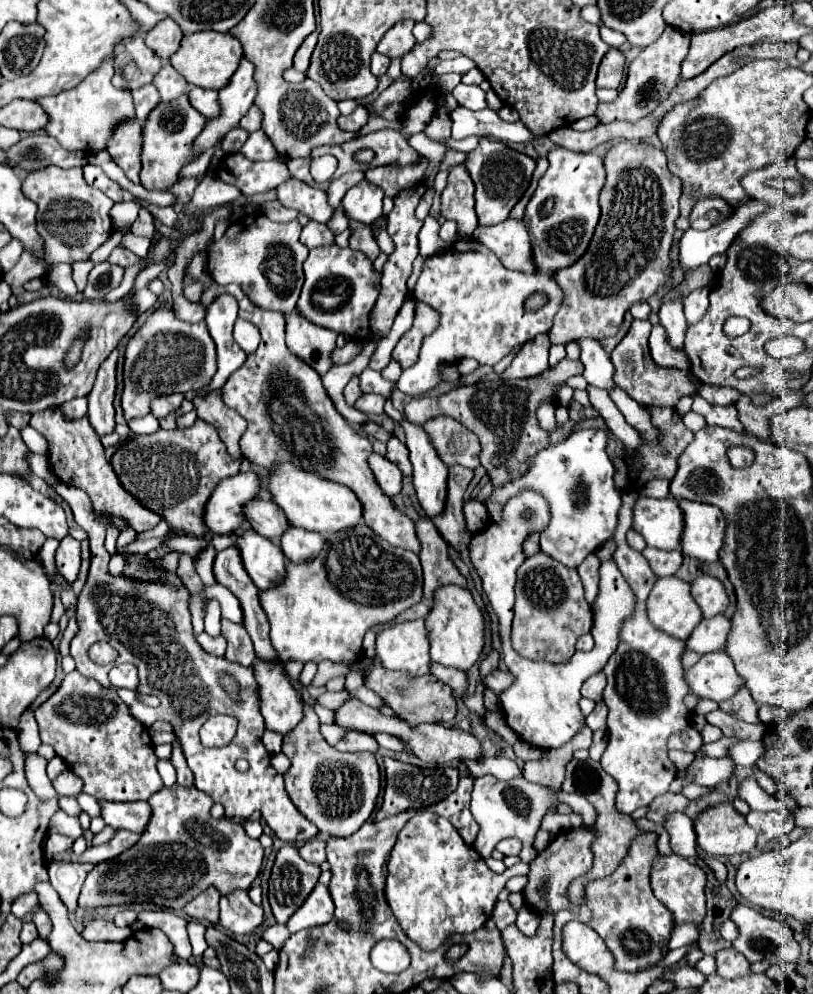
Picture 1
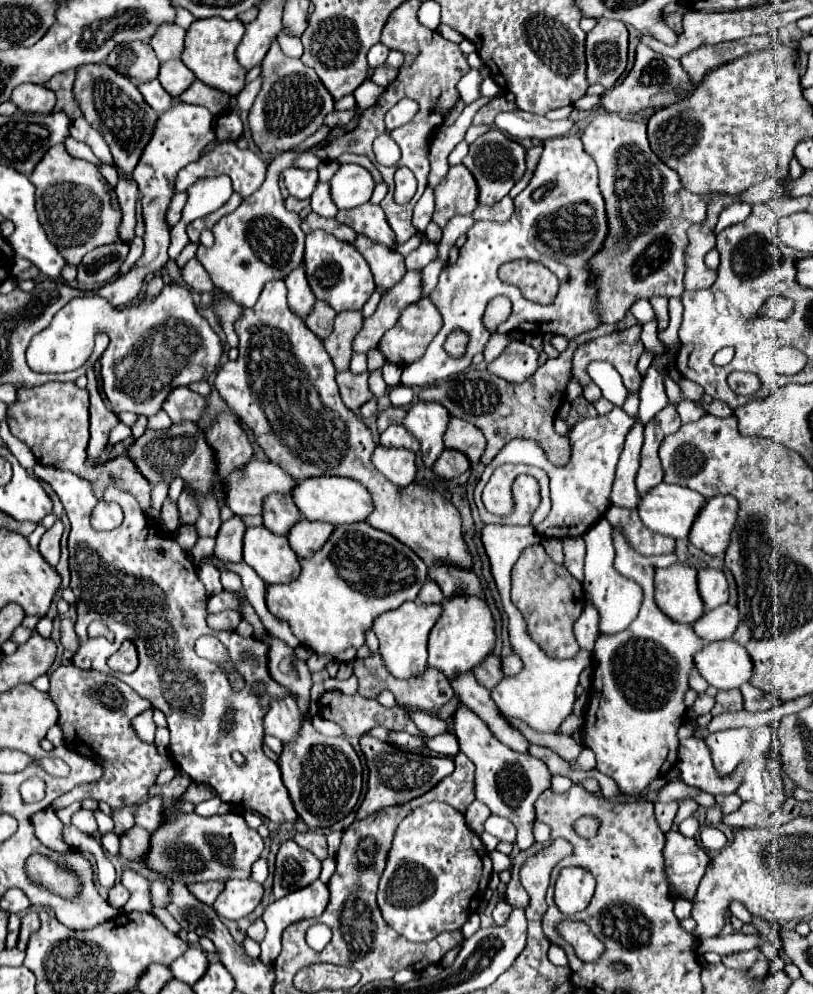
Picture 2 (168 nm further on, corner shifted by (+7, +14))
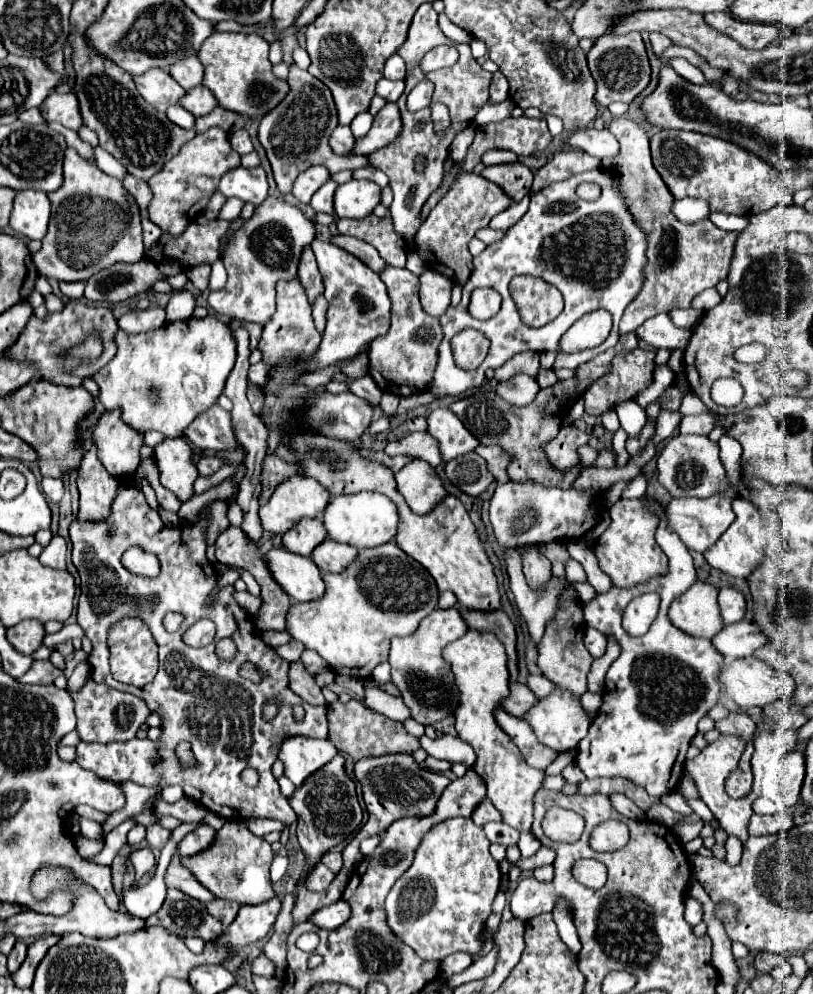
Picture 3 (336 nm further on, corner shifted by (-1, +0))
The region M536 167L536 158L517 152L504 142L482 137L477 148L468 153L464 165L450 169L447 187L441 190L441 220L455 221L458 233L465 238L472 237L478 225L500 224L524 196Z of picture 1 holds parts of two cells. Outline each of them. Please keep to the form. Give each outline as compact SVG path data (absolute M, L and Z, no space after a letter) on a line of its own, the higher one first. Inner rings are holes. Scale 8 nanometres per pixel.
M482 137L477 148L468 153L464 167L471 175L471 180L476 187L474 198L478 225L493 226L510 217L511 209L521 200L530 185L531 176L533 176L537 164L536 158L509 148L509 144Z
M464 165L450 169L447 187L441 190L441 220L455 221L458 233L464 237L472 237L478 226L475 210L475 183Z

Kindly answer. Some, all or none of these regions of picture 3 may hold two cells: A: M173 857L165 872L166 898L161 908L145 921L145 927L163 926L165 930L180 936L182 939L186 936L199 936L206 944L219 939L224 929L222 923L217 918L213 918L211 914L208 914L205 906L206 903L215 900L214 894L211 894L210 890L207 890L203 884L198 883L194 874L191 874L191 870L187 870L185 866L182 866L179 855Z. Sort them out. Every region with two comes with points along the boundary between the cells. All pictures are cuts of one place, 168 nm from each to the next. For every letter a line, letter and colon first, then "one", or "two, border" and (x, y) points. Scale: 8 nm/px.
A: two, border (167, 887), (176, 887), (198, 899), (204, 905)

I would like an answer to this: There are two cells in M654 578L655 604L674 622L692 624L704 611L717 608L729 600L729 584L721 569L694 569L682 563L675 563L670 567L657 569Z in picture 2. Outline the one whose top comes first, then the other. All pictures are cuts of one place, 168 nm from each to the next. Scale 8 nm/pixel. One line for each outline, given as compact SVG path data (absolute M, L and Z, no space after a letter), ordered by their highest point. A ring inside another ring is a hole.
M675 563L654 573L655 604L670 620L692 624L705 611L697 584L697 569Z
M713 567L697 569L697 584L705 611L728 603L729 584L721 569Z

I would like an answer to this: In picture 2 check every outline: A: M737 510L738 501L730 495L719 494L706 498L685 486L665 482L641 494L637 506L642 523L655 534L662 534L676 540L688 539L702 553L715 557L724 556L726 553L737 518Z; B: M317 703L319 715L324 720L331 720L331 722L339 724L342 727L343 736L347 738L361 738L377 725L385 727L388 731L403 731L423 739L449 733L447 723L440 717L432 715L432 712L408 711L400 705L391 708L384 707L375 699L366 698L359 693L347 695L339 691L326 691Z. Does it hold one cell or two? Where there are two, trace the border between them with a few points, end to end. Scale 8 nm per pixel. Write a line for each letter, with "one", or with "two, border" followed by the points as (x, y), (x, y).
A: two, border (706, 498), (691, 523), (687, 538)
B: two, border (409, 711), (409, 717), (427, 737)

